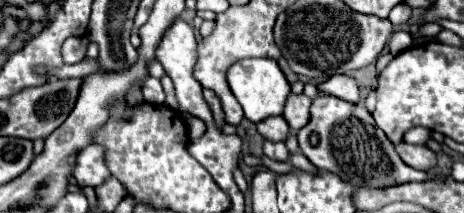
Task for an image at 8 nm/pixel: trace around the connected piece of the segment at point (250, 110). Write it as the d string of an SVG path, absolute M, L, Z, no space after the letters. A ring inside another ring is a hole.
M248 58L236 62L228 70L228 84L234 96L238 98L238 102L242 104L244 116L252 122L262 122L272 116L282 116L286 98L290 94L290 82L286 80L284 72L276 64L276 60L268 60L268 58Z

